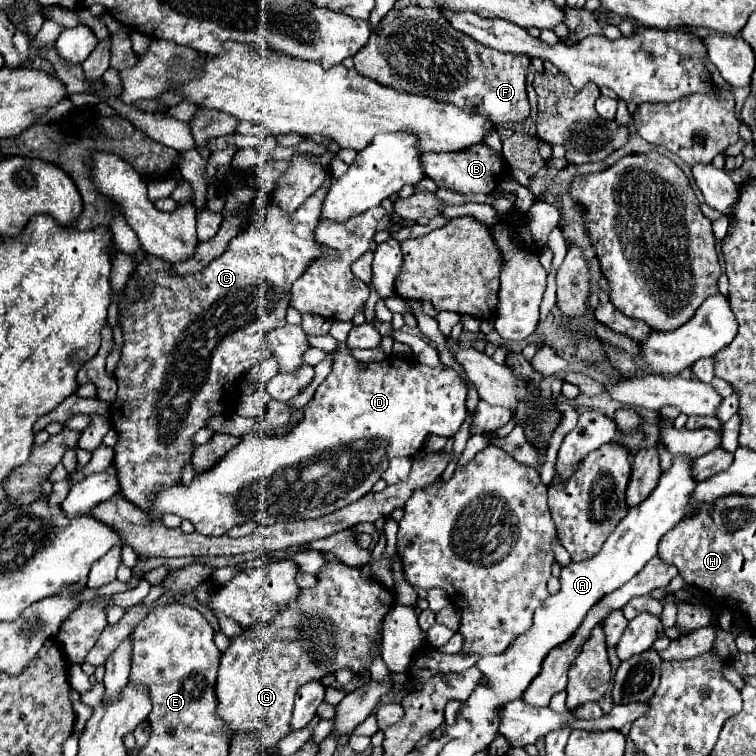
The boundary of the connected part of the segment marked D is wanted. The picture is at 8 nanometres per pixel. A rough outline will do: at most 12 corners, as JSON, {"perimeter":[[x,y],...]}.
{"perimeter":[[357,363],[147,513],[197,533],[315,519],[465,421],[451,367]]}

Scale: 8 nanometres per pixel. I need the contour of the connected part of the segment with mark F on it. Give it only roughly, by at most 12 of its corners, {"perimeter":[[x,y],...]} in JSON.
{"perimeter":[[389,11],[355,69],[401,93],[529,117],[527,55],[441,11]]}

